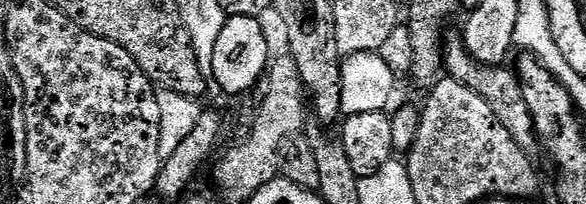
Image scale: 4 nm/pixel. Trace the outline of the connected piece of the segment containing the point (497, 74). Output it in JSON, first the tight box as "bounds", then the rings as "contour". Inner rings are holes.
{"bounds":[443,31,542,158],"contour":[[[450,31],[443,41],[443,68],[452,79],[458,80],[463,86],[475,90],[495,110],[495,118],[503,122],[511,138],[519,142],[526,154],[537,158],[542,155],[541,141],[537,139],[535,118],[531,118],[531,110],[527,106],[527,98],[523,98],[523,86],[516,71],[508,72],[508,67],[481,64],[470,54],[465,45],[465,37],[460,31]]]}

